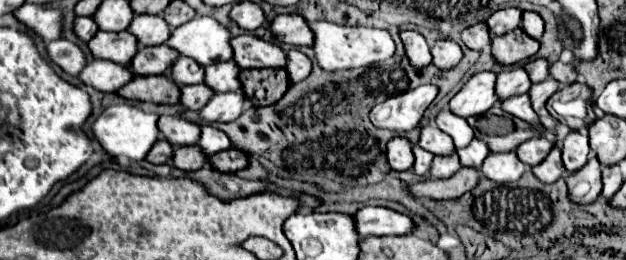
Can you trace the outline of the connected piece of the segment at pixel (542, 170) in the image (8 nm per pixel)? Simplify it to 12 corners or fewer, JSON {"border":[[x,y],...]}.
{"border":[[560,147],[532,167],[542,183],[554,183],[566,173]]}

